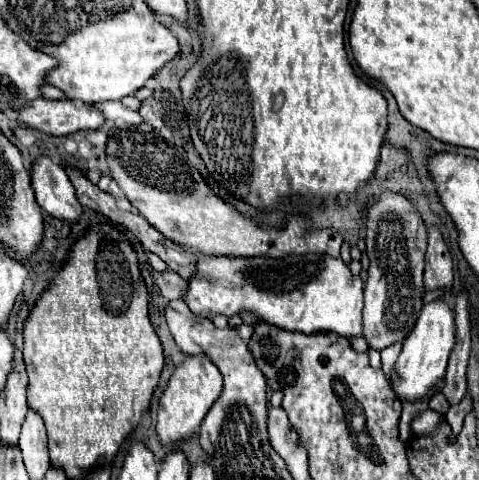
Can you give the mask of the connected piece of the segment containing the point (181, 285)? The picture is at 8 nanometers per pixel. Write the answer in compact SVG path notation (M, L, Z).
M173 271L155 273L153 279L155 279L155 287L161 291L161 295L163 295L167 301L183 299L183 295L185 295L185 291L187 291L187 283L185 283L185 279L181 279L177 273L173 273Z

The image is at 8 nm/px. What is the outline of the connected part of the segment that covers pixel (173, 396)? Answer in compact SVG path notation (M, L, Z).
M187 355L175 369L159 401L157 433L163 445L179 443L199 431L199 425L223 389L223 377L207 355Z

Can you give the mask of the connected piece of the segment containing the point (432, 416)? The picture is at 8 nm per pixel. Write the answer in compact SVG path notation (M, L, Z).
M427 409L427 411L423 411L423 413L419 413L419 415L413 417L413 421L411 421L413 433L417 433L417 435L421 435L421 433L431 433L431 431L439 425L441 419L443 419L441 413L437 413L437 411L433 411L433 409Z

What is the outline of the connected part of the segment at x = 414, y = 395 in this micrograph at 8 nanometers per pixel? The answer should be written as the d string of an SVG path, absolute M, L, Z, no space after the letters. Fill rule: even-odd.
M435 299L423 307L413 331L403 341L403 349L399 353L399 359L393 371L395 393L407 401L421 399L433 385L437 385L439 379L443 379L453 345L455 345L453 311L447 301Z

